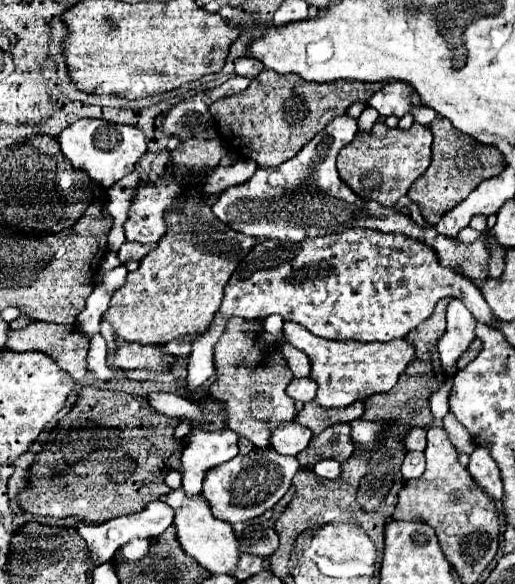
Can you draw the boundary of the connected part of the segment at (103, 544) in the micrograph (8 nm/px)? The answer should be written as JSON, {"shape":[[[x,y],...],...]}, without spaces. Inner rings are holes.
{"shape":[[[155,500],[151,504],[145,506],[143,512],[139,514],[131,514],[131,516],[119,516],[115,520],[107,520],[107,522],[101,522],[101,524],[91,524],[91,522],[85,522],[83,518],[79,516],[73,516],[75,524],[73,528],[79,532],[79,536],[87,542],[87,550],[89,550],[89,556],[91,556],[91,562],[95,566],[99,564],[105,564],[105,562],[111,562],[115,552],[125,544],[129,542],[131,538],[157,538],[165,532],[167,526],[173,524],[173,510],[163,502],[163,500]]]}

